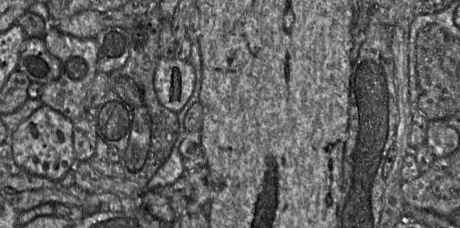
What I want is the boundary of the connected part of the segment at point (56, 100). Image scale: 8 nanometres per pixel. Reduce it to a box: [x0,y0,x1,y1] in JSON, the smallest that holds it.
[40,26,98,121]

